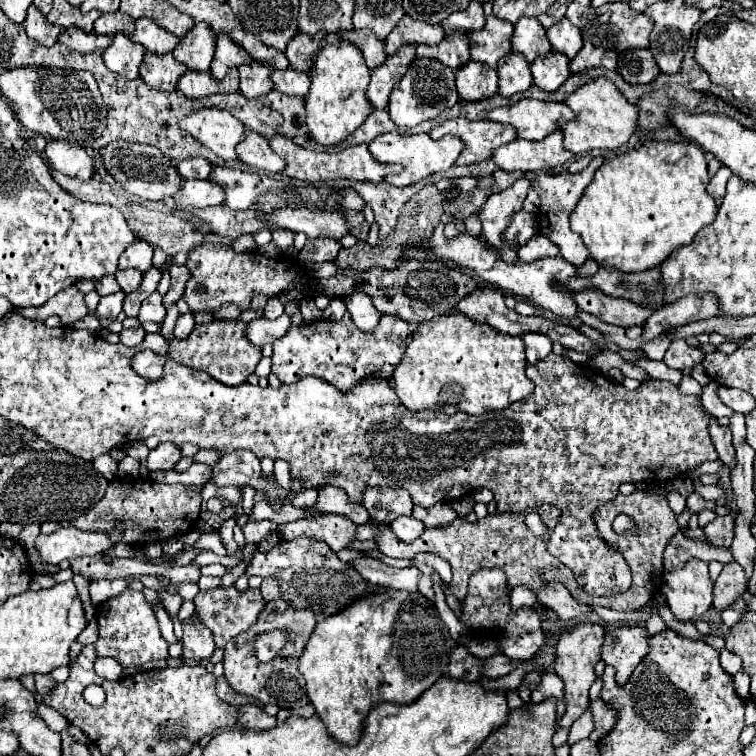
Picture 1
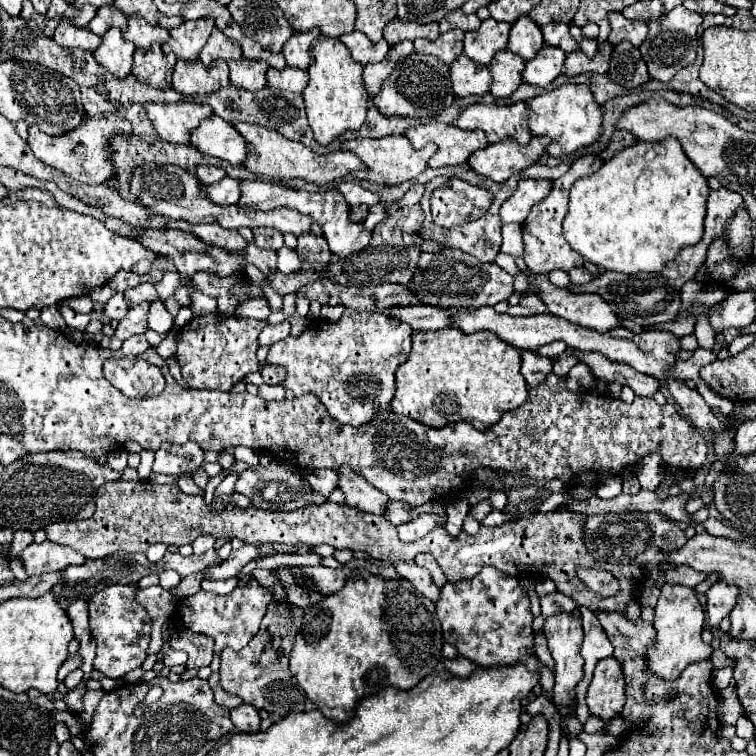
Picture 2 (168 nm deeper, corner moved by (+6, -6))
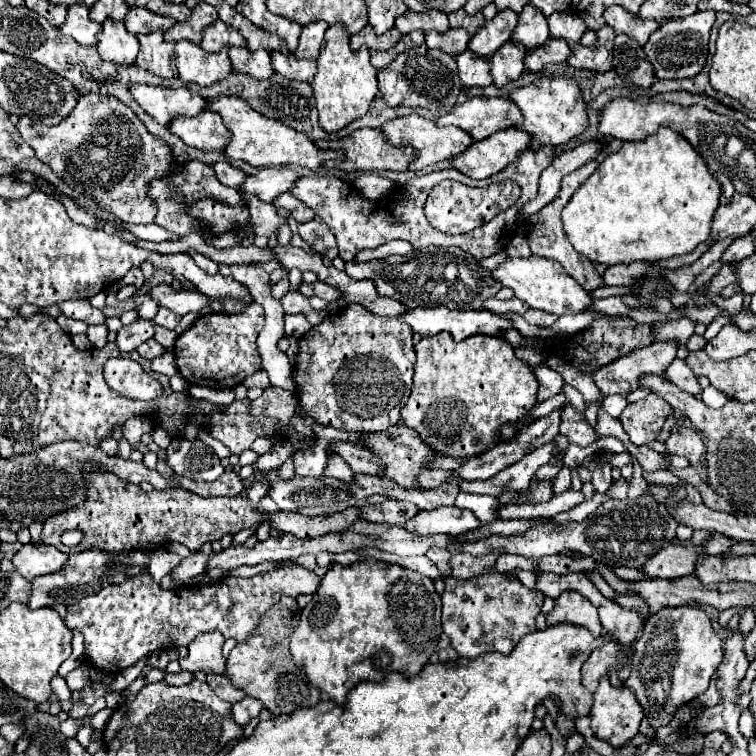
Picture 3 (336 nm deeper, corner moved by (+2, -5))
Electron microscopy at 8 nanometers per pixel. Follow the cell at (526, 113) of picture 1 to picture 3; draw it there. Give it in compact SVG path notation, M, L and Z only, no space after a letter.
M473 97L463 105L455 105L449 113L435 119L435 125L455 125L469 133L475 141L485 139L501 129L515 127L521 121L521 111L509 99Z

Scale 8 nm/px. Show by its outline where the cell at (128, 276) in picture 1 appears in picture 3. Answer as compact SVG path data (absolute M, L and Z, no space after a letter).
M157 285L151 289L149 293L159 305L179 313L179 315L187 315L187 313L199 313L201 309L209 307L211 305L211 299L197 293L195 289L173 289L169 285Z

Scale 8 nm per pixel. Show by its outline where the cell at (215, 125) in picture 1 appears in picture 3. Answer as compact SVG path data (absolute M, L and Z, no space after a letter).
M129 85L135 101L161 125L167 125L175 113L197 115L205 109L205 99L189 87L161 87L161 85Z

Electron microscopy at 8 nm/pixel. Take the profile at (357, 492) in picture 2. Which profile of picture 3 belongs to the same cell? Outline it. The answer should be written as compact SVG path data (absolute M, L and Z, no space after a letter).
M333 455L327 459L327 467L323 471L325 477L335 477L335 479L341 479L345 483L351 483L353 481L353 471L351 467L339 457L339 455Z

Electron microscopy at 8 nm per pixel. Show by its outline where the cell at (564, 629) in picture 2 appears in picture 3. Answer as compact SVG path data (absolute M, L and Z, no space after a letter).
M563 591L555 599L555 607L547 613L547 623L573 623L587 627L593 635L603 633L603 625L597 617L597 609L577 591Z

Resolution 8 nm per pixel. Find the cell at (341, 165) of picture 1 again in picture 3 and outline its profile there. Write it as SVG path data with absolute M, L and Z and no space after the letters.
M217 95L207 101L207 109L219 113L223 117L225 127L231 131L231 141L225 147L225 155L229 159L241 159L251 167L281 167L281 165L299 165L307 169L319 169L323 161L341 159L341 153L331 149L319 149L311 139L303 133L283 125L281 121L269 119L257 111L253 111L241 97L237 95Z

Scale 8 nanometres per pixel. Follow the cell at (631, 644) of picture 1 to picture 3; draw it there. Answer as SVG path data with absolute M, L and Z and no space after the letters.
M603 677L595 691L591 707L591 729L597 739L607 741L611 747L625 747L637 733L643 713L629 687L613 689L609 679Z

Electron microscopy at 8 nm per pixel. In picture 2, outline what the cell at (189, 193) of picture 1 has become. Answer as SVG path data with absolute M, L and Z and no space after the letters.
M225 176L225 178L221 178L221 180L215 182L215 184L201 186L199 190L201 190L201 192L205 194L205 198L209 198L211 202L215 202L215 204L219 204L219 206L231 206L231 204L235 204L237 198L239 198L239 180Z

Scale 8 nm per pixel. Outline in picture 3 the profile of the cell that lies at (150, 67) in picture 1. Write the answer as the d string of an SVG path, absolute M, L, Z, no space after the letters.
M161 31L139 35L137 39L141 43L141 49L139 49L135 63L141 69L149 69L149 71L153 71L165 79L171 79L177 75L173 45L163 39Z

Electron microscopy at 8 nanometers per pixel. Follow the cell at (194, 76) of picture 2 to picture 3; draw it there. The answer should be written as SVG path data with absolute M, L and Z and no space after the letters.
M177 41L175 57L177 57L179 77L185 83L213 85L215 81L221 81L231 73L227 47L223 47L217 53L207 53L191 41Z

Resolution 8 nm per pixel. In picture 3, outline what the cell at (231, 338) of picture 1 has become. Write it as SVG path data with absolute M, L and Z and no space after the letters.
M253 303L237 315L211 313L199 317L175 341L175 359L179 373L191 385L203 385L213 389L233 389L261 369L261 357L257 351L257 335L265 323L261 305Z

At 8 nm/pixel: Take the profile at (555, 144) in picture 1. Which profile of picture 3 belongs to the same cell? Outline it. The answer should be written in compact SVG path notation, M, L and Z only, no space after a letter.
M509 127L471 143L463 153L451 159L453 167L471 179L487 179L503 171L519 151L529 147L529 135L521 129Z

